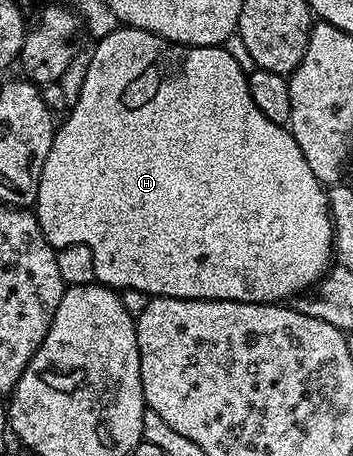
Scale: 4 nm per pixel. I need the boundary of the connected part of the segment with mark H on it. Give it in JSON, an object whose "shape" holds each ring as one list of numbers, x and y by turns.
{"shape":[[125,26,115,28,112,34,101,37,95,44,98,45,86,64,78,97,74,105,73,100,69,105,71,108,70,113,69,108,65,113,66,121,57,125,52,150,48,150,48,158,44,158,44,170,38,183,36,215,40,230,51,248,67,248,69,244,88,246,96,262,94,279,97,283,115,290,140,290,150,297,282,304,295,294,313,289,332,264,334,224,330,221,327,189,318,181,316,174,312,174,312,166,308,166,304,150,296,146,296,138,289,127,268,122,268,118,260,114,256,102,252,102,252,94,248,94,248,73,240,70,230,51,225,46,188,48,185,44,174,44,148,30]]}

